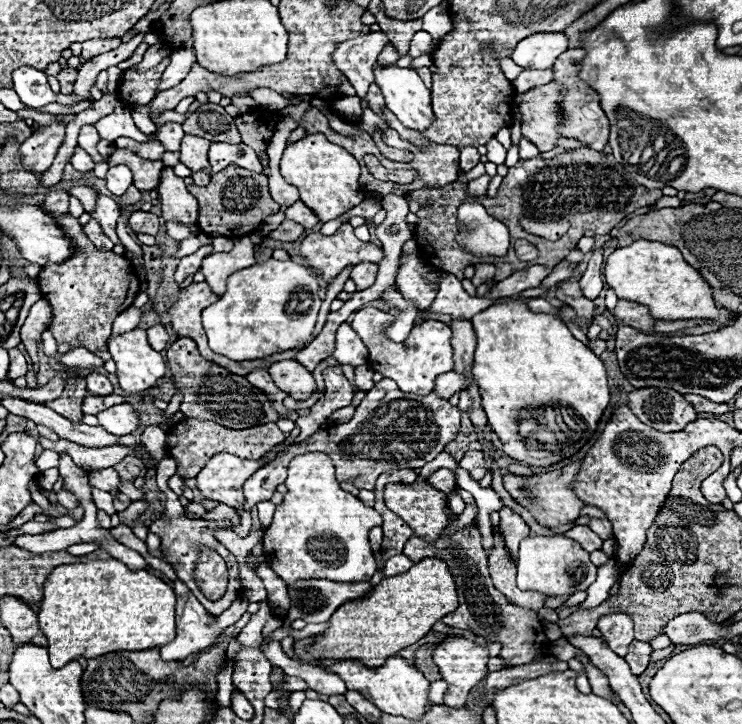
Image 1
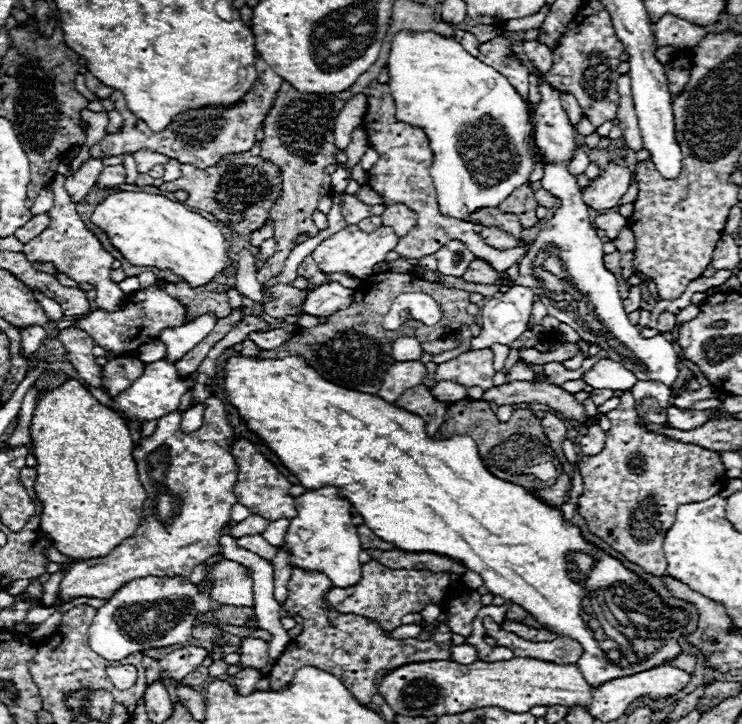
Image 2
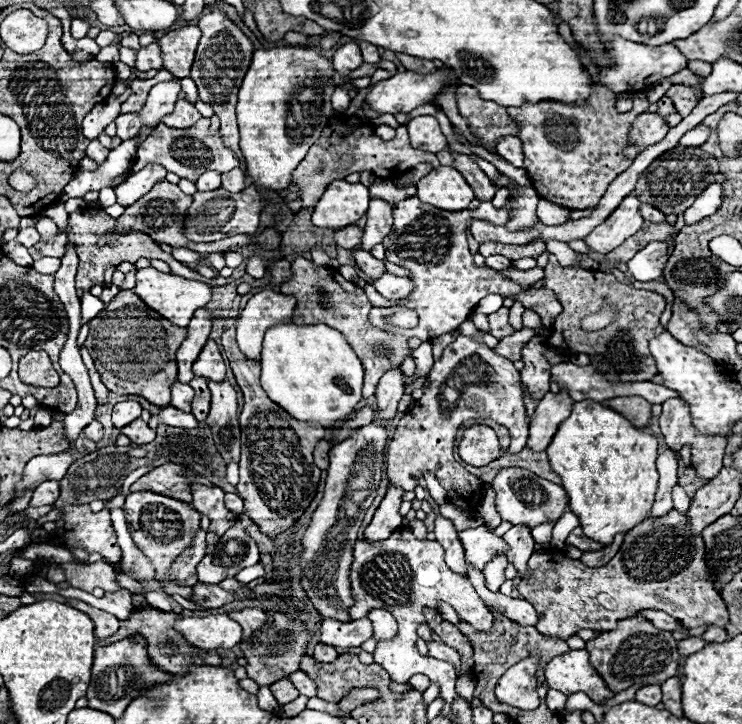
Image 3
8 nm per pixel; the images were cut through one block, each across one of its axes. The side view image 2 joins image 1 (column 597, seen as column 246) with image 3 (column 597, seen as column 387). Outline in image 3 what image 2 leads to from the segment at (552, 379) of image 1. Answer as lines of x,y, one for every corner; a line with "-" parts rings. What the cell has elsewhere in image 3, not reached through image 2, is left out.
594,400
574,402
572,414
558,426
546,452
552,470
562,478
562,486
568,492
570,510
580,518
582,530
588,538
600,540
602,544
610,544
616,532
632,530
646,518
648,510
652,508
654,494
658,490
658,472
656,472
658,440
652,434
634,428
616,410
606,408

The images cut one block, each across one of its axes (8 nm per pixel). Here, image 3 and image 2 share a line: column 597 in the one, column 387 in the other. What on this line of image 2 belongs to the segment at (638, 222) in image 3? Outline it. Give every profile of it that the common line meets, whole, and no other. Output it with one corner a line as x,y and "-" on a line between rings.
348,226
336,234
332,234
330,238
322,240
316,250
312,252
312,258
316,262
316,266
324,272
324,274
336,274
336,272
344,272
344,274
354,274
356,278
364,280
368,278
372,272
370,268
384,260
386,254
390,250
394,250
394,246
398,244
398,236
394,234
392,228
386,228
386,226
380,226
378,230
366,234
362,232
358,226

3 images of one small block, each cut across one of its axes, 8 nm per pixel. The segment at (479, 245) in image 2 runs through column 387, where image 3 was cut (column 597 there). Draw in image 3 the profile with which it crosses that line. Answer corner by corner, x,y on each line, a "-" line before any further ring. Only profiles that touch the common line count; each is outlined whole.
592,84
592,94
584,104
564,104
556,100
542,100
538,104
510,106
508,114
520,124
520,140
524,146
524,168
530,174
532,186
538,194
554,204
560,204
568,210
586,210
600,202
608,184
630,166
630,160
622,156
622,150
628,146
628,128
632,120
648,110
646,98
634,98
634,108
626,114
618,114
614,108
614,92
606,86

